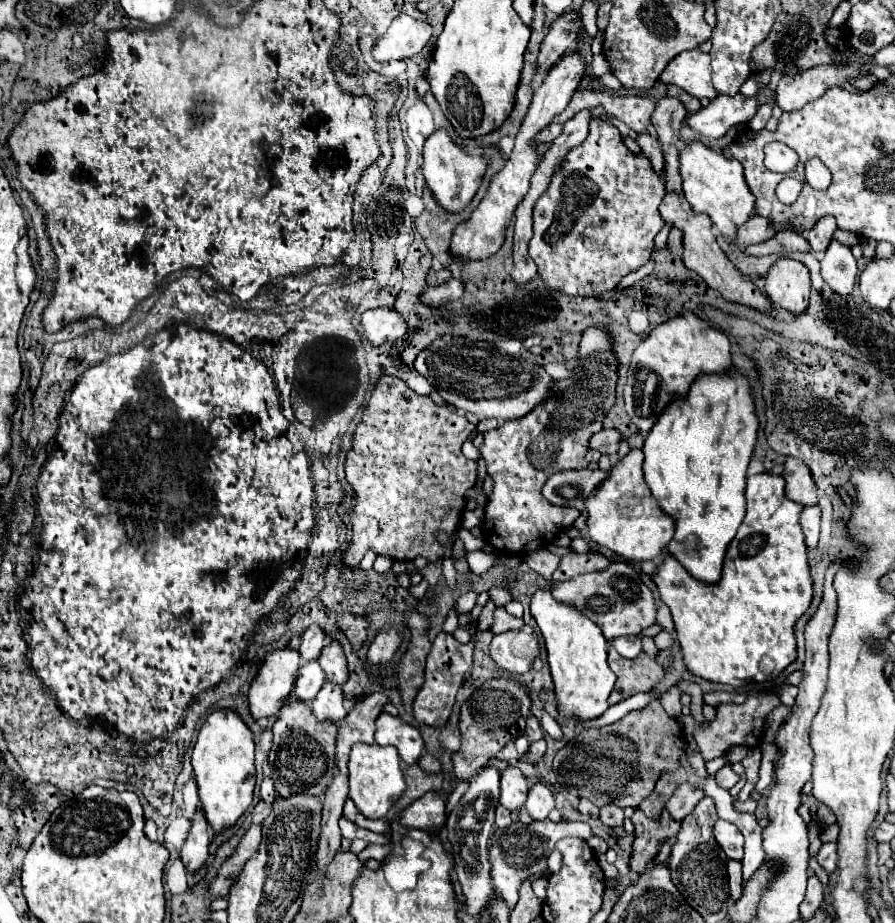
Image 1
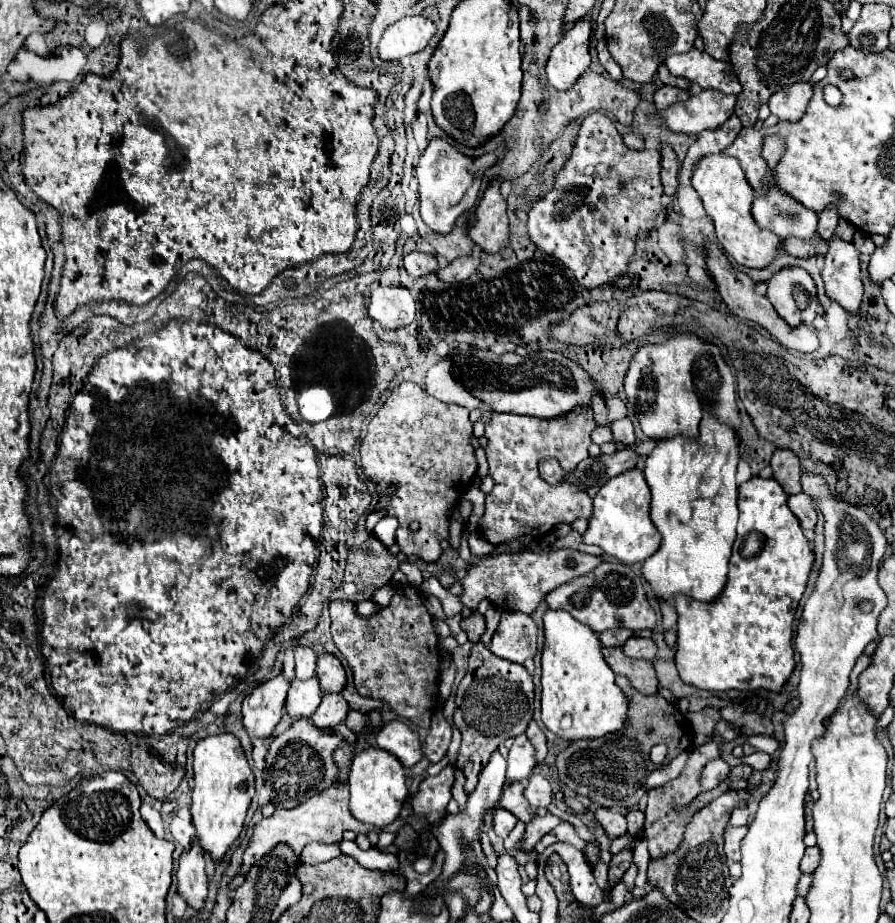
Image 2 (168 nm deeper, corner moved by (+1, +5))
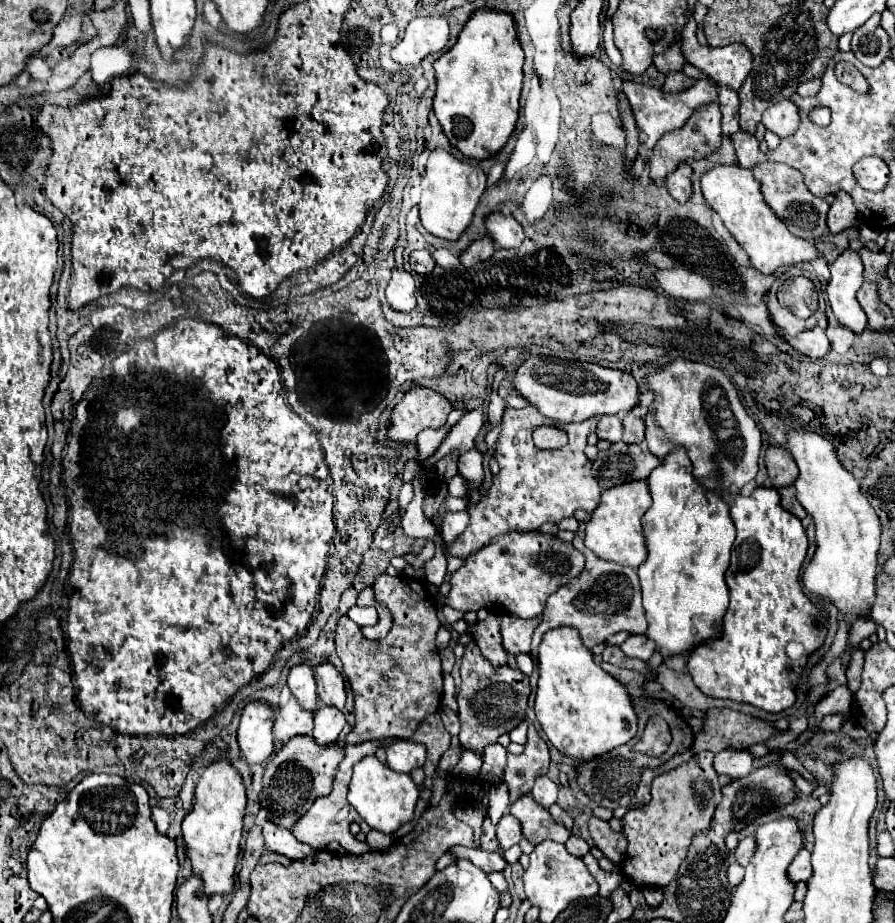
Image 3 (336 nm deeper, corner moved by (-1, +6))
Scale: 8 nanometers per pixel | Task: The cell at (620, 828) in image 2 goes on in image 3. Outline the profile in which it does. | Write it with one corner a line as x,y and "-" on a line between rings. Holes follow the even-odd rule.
593,816
589,820
589,834
595,840
595,846
605,854
605,858
609,858
615,864
621,864
627,848
623,832
615,832
607,820

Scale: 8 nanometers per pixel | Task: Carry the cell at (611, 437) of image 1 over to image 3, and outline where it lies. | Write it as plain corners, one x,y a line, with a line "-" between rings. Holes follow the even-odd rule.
627,412
623,416
623,442
633,444
633,442
641,442
643,438
645,438
645,422
633,416
631,412

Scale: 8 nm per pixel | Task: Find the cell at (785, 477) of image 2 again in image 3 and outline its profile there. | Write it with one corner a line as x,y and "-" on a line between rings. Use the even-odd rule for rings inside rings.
769,446
765,454
765,464
769,470
771,484
779,490
785,486
793,486
797,480
797,464
793,464
793,456
781,446

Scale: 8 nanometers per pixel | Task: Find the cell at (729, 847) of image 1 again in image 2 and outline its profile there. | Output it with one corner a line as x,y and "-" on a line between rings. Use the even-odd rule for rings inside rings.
727,827
725,831
725,855
731,859
731,861
741,861
741,839
745,837
747,833
747,827

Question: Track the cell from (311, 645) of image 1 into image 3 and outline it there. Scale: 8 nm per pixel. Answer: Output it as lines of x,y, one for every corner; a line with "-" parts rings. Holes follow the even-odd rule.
305,660
291,666
287,686
289,686
291,694
301,702
303,708
315,710
315,706
317,706
317,682
313,676
313,668

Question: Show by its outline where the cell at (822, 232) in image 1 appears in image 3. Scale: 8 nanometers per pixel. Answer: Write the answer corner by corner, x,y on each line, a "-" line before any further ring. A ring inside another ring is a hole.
837,192
831,208
829,208
829,214
827,214
827,228
831,234
837,234
837,232
843,232
851,226
855,226
859,220
859,214
853,206
853,200
847,192

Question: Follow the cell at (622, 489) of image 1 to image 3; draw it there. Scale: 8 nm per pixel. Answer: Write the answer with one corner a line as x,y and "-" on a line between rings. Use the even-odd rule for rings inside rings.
633,480
629,484
619,484
601,492
601,502
591,514
585,530
585,546
593,550
603,560
613,560
623,566
639,568
645,562
647,548
641,528
641,518
651,506
651,496
645,480

